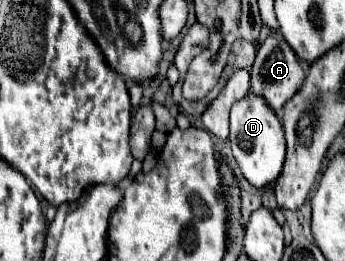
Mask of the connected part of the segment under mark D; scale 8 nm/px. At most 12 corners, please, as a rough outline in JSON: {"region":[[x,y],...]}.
{"region":[[263,97],[231,109],[229,141],[241,173],[265,187],[279,177],[285,135]]}

